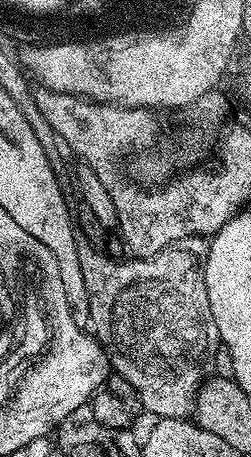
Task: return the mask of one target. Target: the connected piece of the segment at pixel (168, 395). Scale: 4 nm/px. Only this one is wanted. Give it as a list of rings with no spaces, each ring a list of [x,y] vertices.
[[[83,236],[77,238],[77,250],[79,251],[79,271],[83,275],[83,283],[87,287],[87,299],[89,300],[88,324],[91,323],[91,332],[97,338],[98,343],[105,348],[105,353],[109,357],[109,364],[112,372],[123,375],[141,400],[141,408],[147,414],[154,413],[154,418],[162,417],[184,417],[186,419],[194,416],[197,408],[197,393],[201,386],[205,384],[207,378],[214,372],[215,351],[222,348],[219,327],[215,327],[215,319],[211,315],[211,303],[207,299],[207,283],[205,282],[205,264],[209,254],[209,241],[203,237],[184,237],[167,246],[163,251],[159,251],[156,257],[146,257],[144,259],[134,260],[134,265],[120,265],[113,257],[108,257],[98,246],[90,243]]]

